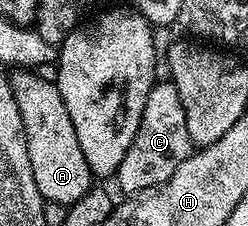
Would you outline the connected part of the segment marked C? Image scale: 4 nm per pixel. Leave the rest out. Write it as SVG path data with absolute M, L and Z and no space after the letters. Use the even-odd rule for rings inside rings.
M170 82L152 84L149 98L145 98L145 110L141 114L137 134L129 150L125 150L125 158L121 158L117 173L120 190L123 194L149 190L173 178L173 170L190 158L192 151L189 125L185 122L185 106L181 106L181 94L177 94L177 86Z

